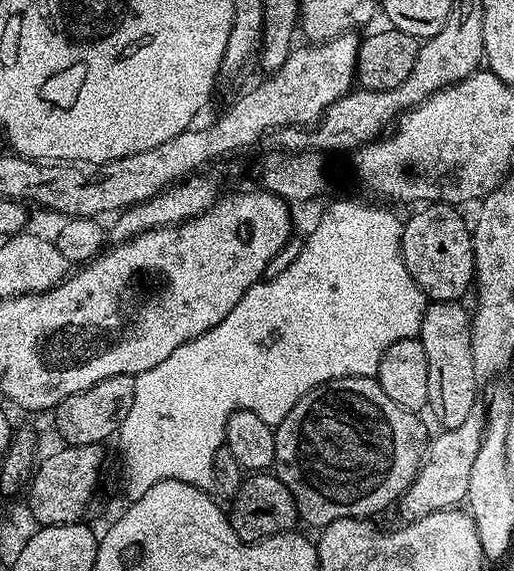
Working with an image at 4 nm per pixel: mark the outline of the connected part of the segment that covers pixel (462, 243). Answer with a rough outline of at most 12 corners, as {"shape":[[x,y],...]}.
{"shape":[[424,203],[399,243],[428,301],[462,301],[475,241],[458,207]]}

